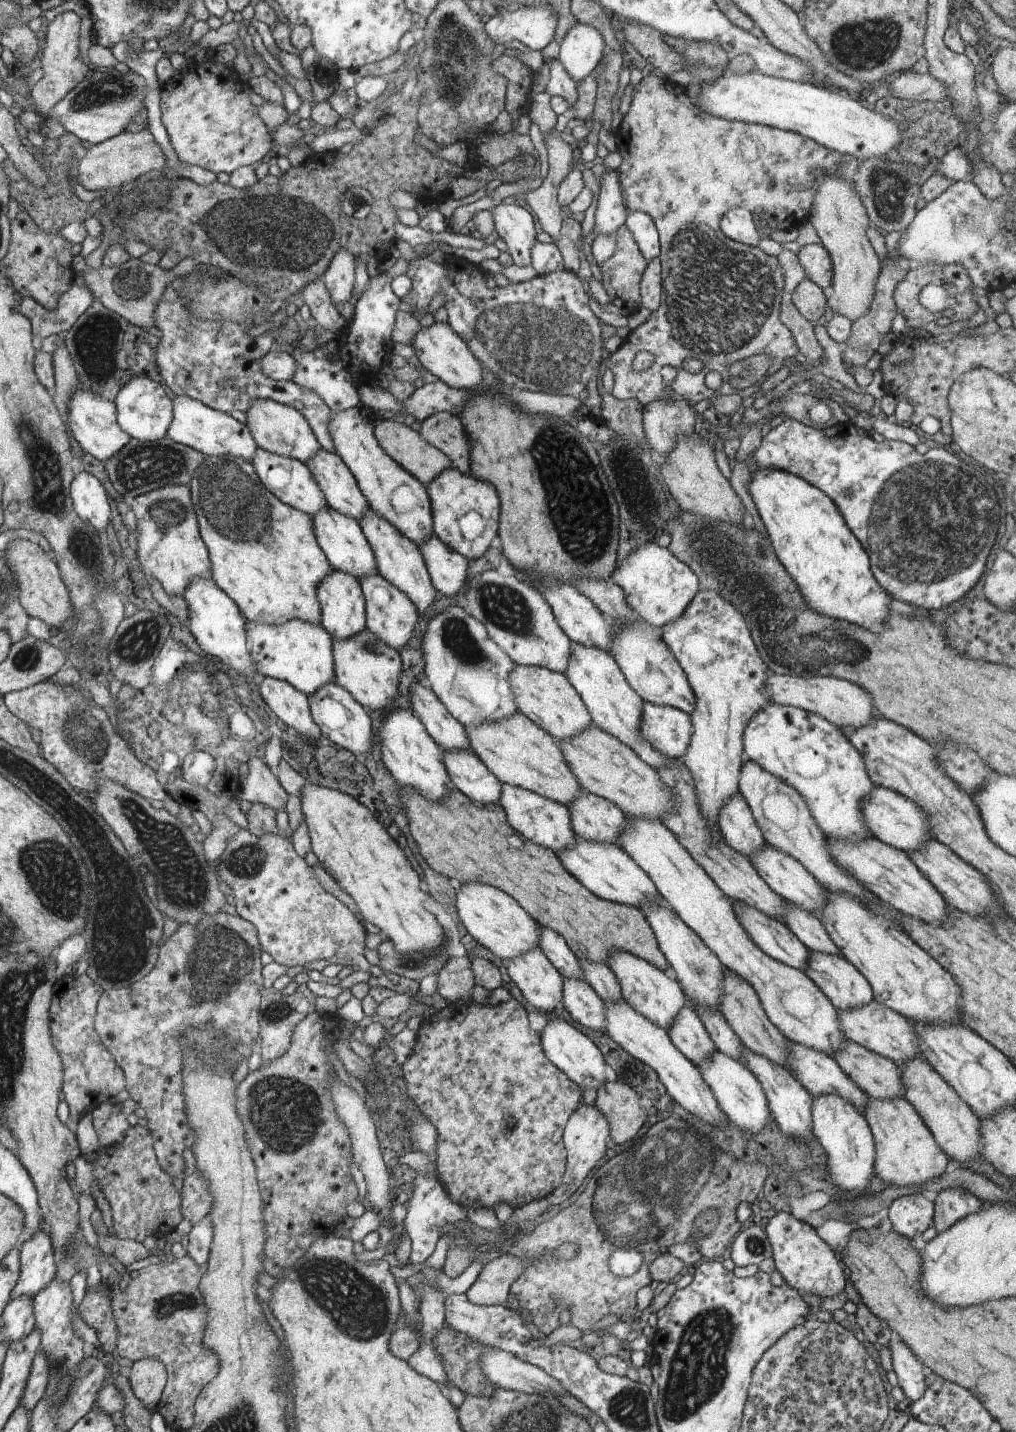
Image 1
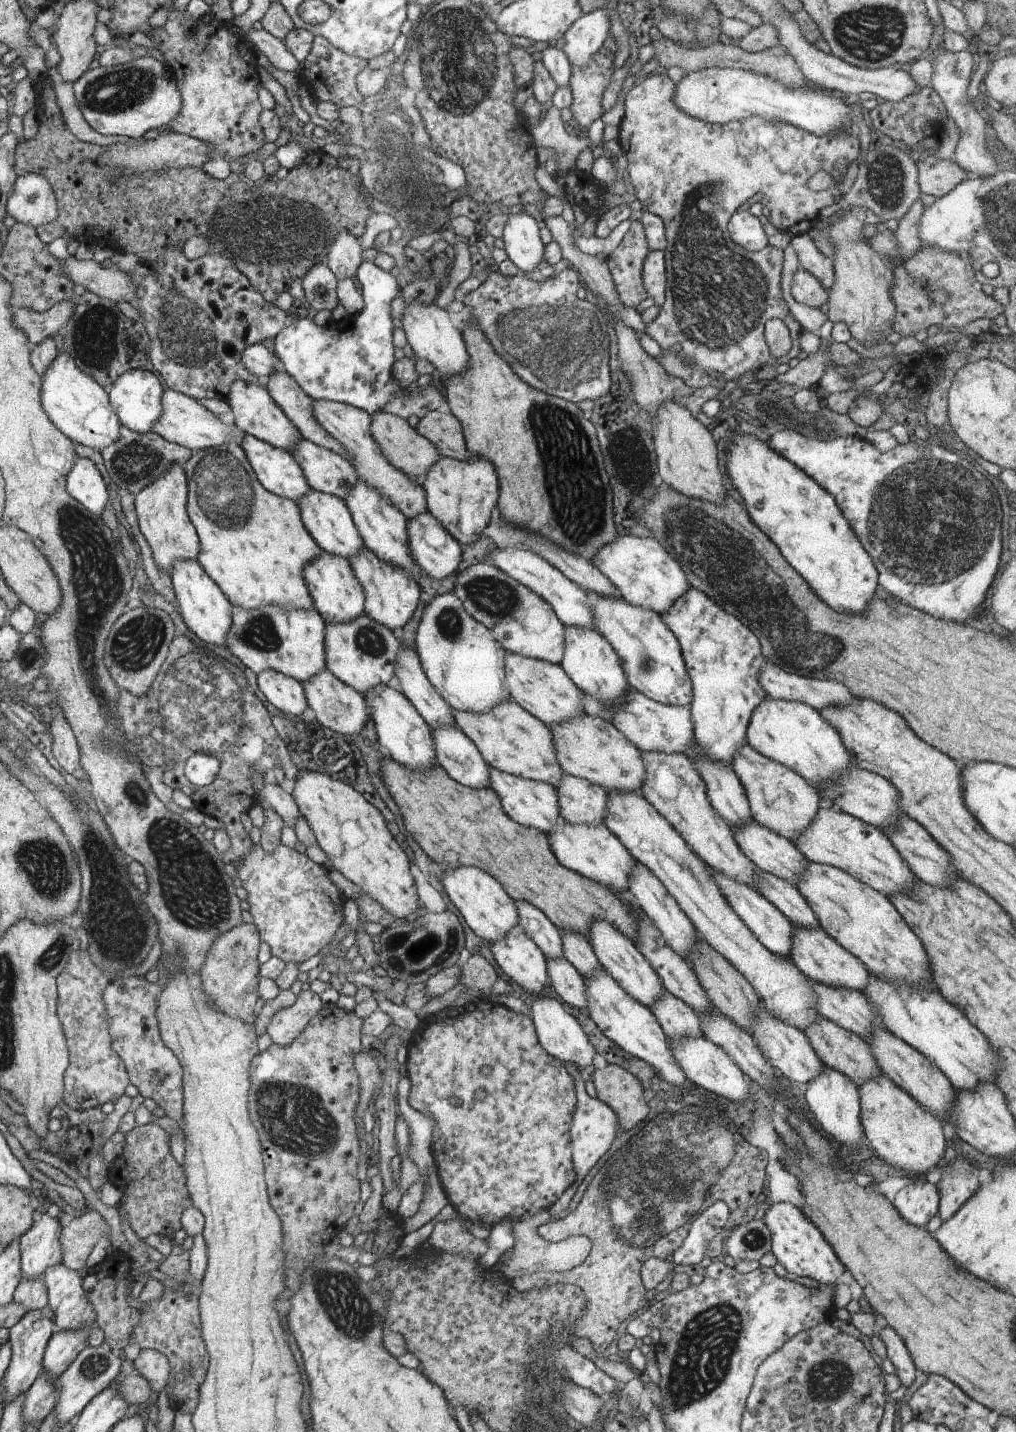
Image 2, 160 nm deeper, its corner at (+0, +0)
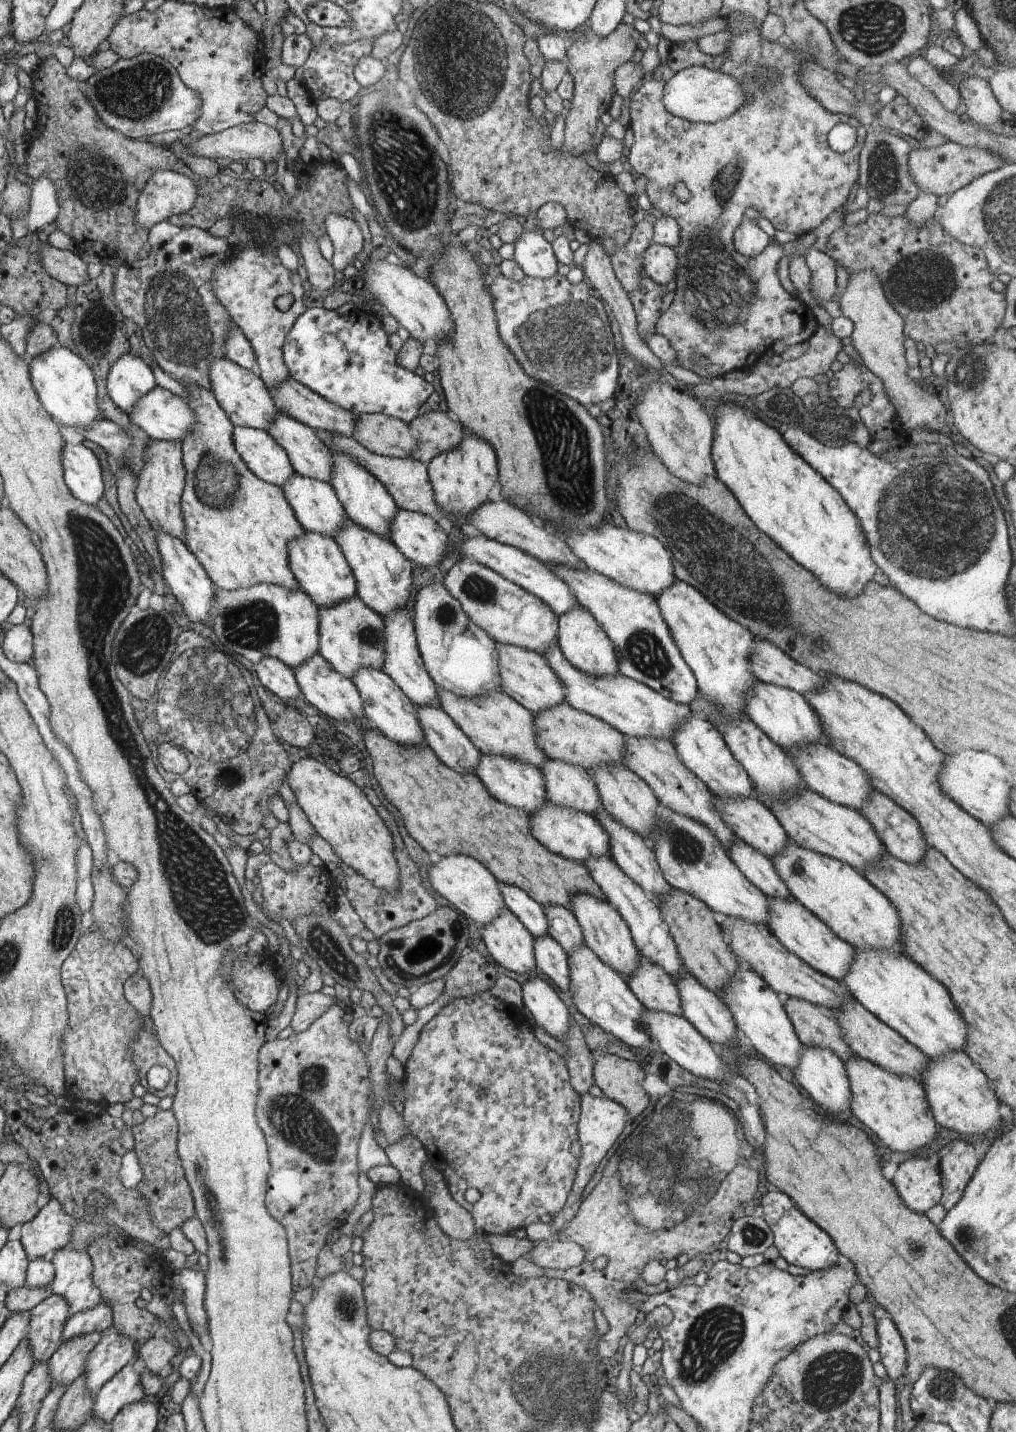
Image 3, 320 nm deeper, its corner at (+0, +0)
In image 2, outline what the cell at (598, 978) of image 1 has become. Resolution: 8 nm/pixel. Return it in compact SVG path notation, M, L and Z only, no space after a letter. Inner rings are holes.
M559 930L563 939L563 956L571 962L583 976L590 976L598 967L602 967L594 954L592 945L583 934L571 930Z

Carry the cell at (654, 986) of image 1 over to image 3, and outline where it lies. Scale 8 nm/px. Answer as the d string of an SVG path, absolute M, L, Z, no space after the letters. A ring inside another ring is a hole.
M576 892L570 897L570 902L571 911L583 932L584 944L624 978L637 971L640 952L636 948L630 927L622 915L607 900L588 893Z

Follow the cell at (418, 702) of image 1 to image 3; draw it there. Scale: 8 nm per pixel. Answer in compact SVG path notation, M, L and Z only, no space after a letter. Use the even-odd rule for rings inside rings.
M406 607L392 611L389 615L385 616L385 663L382 668L397 681L402 692L405 692L406 696L409 696L409 699L417 707L439 706L439 698L437 695L438 686L436 686L426 670L418 648L415 624Z

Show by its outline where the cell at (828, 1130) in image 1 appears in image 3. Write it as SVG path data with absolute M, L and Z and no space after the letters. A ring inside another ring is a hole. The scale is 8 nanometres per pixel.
M804 1045L801 1046L801 1055L796 1065L794 1075L800 1086L810 1094L810 1098L814 1102L818 1102L824 1110L828 1110L830 1114L844 1114L850 1118L851 1094L849 1087L849 1078L843 1060L830 1049L821 1047L820 1045Z

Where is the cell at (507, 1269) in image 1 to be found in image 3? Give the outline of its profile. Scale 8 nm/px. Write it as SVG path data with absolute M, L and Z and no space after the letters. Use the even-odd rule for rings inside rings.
M536 1241L529 1254L531 1262L540 1268L565 1269L574 1268L582 1264L585 1250L577 1241Z

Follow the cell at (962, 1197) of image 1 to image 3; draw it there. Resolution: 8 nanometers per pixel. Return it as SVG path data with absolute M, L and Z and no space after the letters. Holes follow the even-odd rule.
M958 1139L949 1142L936 1158L943 1190L939 1203L947 1212L962 1198L974 1176L979 1163L976 1151L973 1144Z

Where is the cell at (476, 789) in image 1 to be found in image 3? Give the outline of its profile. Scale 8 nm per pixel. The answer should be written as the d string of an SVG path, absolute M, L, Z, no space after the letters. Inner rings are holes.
M436 706L417 707L425 742L437 753L437 757L457 773L475 772L481 750L466 736L465 732Z

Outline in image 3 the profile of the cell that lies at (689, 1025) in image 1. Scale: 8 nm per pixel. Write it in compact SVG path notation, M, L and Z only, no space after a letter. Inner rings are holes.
M640 954L637 971L626 982L644 1008L682 1015L679 990L672 978L659 964Z

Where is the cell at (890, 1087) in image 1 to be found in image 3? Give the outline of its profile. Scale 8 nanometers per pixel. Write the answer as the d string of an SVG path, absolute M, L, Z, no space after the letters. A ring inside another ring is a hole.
M784 997L783 1007L802 1044L808 1046L820 1045L821 1047L830 1049L832 1052L835 1052L843 1062L846 1062L850 1057L854 1056L848 1043L843 1039L842 1029L839 1027L832 1010L798 997Z

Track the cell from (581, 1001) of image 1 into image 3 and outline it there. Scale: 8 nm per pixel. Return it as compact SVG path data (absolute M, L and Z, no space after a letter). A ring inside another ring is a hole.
M548 933L534 940L535 963L538 970L548 976L562 991L569 990L567 952Z

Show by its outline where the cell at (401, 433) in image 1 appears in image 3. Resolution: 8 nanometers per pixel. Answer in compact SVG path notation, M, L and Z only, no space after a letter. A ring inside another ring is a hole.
M382 413L355 415L352 437L364 448L377 455L411 458L417 437L402 419Z

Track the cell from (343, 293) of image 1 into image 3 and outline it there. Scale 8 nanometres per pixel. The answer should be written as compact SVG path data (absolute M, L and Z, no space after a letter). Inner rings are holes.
M328 214L324 222L324 232L333 242L334 255L331 260L335 270L344 270L352 264L357 255L363 256L364 235L353 218L346 215Z

